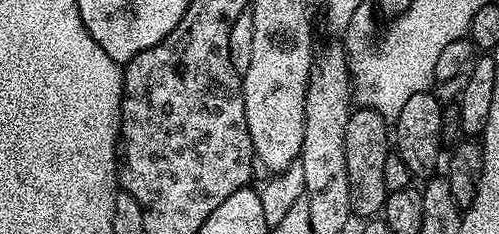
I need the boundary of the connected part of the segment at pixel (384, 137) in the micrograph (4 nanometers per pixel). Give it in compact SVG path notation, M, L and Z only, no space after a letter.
M356 107L349 118L349 126L345 130L345 158L349 170L349 182L353 197L353 212L356 217L375 218L383 211L383 203L387 201L387 187L385 186L385 158L392 155L393 144L389 139L389 122L377 110Z

